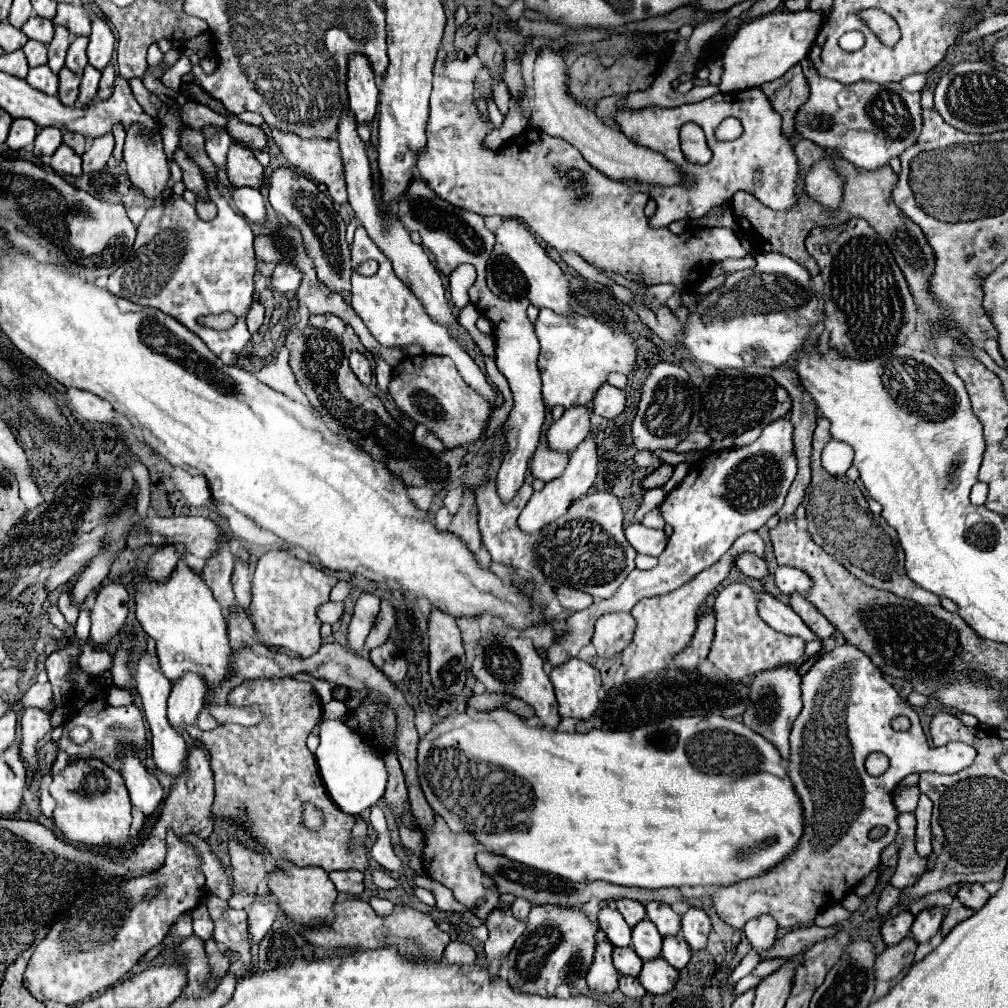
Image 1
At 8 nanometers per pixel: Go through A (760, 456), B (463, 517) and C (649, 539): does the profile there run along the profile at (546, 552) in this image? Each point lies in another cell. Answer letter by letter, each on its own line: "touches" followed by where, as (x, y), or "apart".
A: touches (618, 587)
B: touches (477, 516)
C: touches (628, 541)

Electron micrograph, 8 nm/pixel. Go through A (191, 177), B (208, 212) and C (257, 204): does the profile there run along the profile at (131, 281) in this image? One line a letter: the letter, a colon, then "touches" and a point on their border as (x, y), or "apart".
A: touches (204, 181)
B: touches (209, 219)
C: touches (237, 210)

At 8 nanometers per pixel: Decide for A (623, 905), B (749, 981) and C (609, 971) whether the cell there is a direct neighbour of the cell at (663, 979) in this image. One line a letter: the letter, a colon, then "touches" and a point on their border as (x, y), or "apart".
A: apart
B: apart
C: apart

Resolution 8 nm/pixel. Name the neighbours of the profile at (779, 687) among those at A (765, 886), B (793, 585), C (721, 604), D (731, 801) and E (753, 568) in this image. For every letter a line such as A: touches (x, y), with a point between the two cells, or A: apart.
A: touches (795, 719)
B: apart
C: touches (771, 669)
D: touches (764, 737)
E: apart

